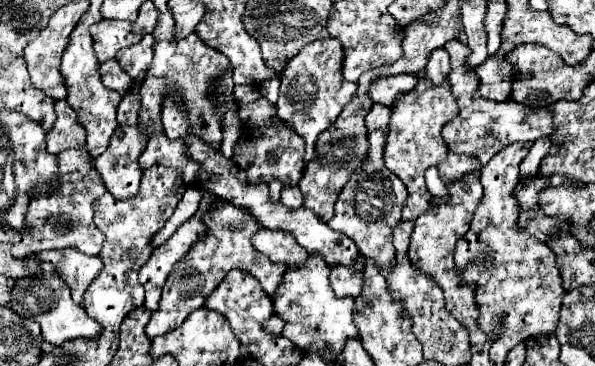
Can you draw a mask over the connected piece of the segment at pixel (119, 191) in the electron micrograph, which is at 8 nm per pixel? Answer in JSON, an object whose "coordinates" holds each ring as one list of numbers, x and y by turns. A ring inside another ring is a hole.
{"coordinates":[[118,127,114,135,110,137,108,149,94,159,94,169,100,173,108,193,112,193,116,199,128,199,138,193,142,169,138,167,138,157,144,149,144,135,138,131,138,127]]}

